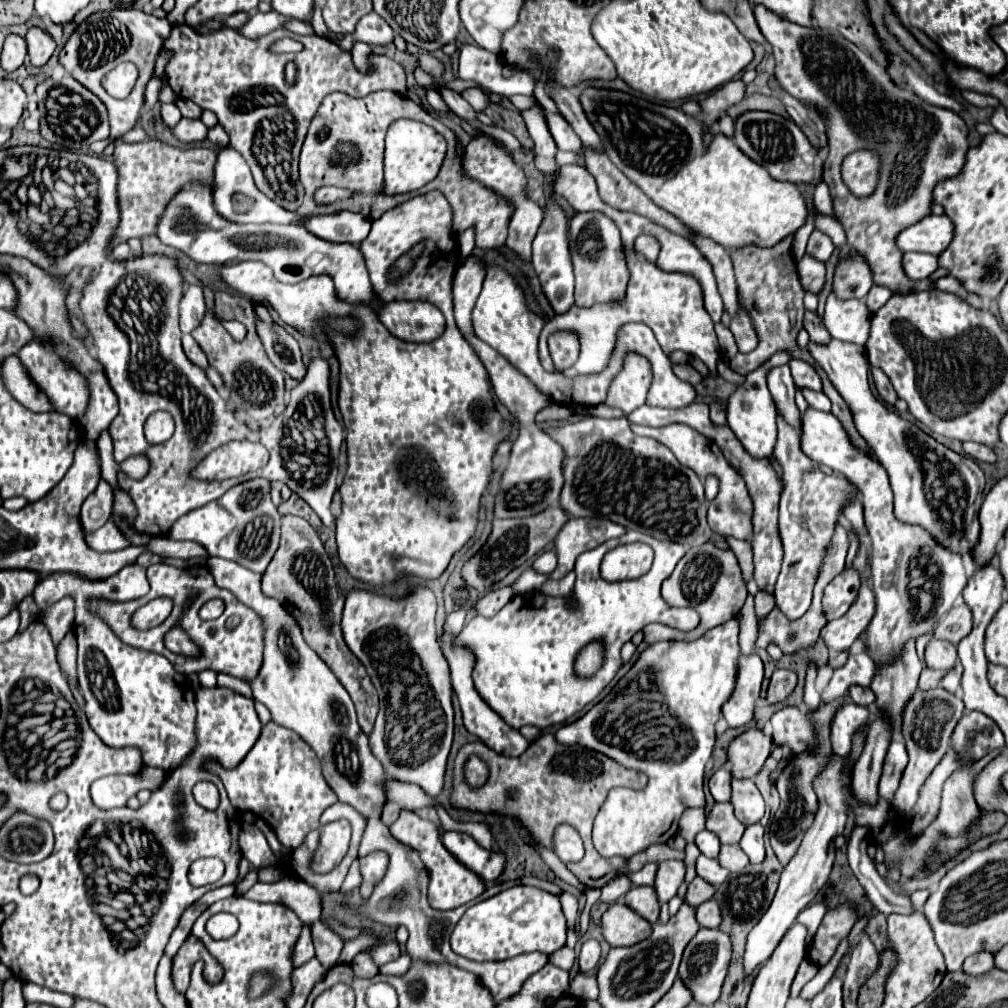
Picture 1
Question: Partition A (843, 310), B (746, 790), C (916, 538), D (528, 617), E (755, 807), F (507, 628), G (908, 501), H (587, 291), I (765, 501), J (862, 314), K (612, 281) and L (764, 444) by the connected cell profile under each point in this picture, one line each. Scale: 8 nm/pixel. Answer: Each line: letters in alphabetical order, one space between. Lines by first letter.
A J
B E
C
D F
G
H K
I
L

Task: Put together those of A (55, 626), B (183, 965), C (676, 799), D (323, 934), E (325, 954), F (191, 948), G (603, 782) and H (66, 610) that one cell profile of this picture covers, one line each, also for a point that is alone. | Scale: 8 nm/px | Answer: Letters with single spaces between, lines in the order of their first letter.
A H
B F
C
D E
G

